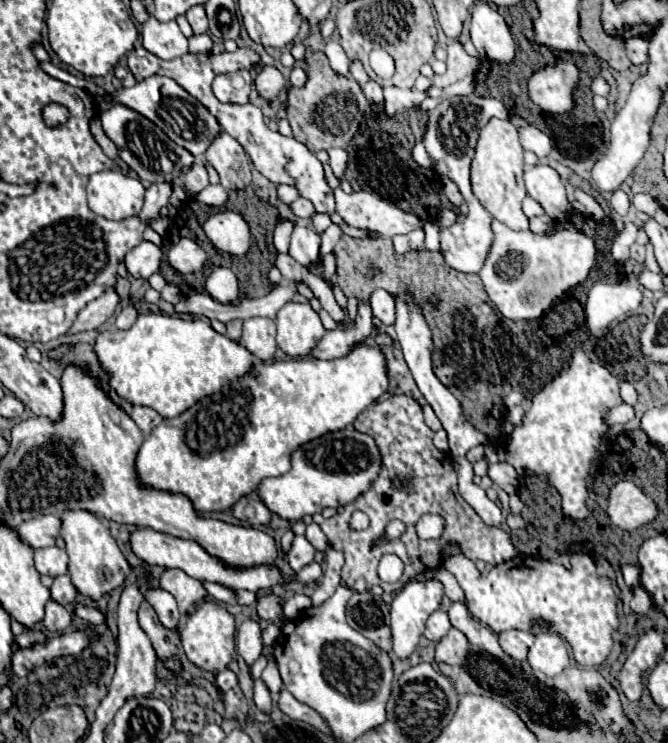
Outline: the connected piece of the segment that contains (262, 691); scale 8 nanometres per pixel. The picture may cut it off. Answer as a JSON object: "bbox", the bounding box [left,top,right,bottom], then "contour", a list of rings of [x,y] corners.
{"bbox":[254,680,272,714],"contour":[[[254,680],[254,704],[256,704],[256,708],[258,708],[260,712],[270,714],[272,698],[270,698],[268,688],[262,684],[262,680]]]}

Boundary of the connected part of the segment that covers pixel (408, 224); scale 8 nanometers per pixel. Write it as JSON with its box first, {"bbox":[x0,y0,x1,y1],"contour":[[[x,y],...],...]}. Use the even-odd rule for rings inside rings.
{"bbox":[334,188,418,238],"contour":[[[342,188],[334,190],[338,214],[348,226],[378,230],[386,238],[396,234],[408,234],[418,228],[418,218],[410,212],[400,210],[396,204],[382,200],[378,194],[352,192],[346,194]]]}

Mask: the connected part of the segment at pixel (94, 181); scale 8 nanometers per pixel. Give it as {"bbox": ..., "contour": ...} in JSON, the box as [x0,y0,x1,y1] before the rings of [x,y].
{"bbox":[88,170,144,220],"contour":[[[108,170],[90,176],[88,206],[94,214],[108,220],[126,220],[138,216],[144,204],[144,186],[140,180]]]}

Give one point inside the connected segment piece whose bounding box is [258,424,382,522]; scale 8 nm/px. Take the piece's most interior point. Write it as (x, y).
(332, 471)

